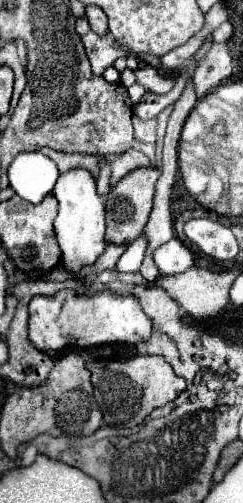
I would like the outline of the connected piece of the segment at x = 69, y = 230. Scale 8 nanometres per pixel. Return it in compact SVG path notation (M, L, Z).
M83 168L63 172L55 184L53 196L59 202L59 214L55 218L55 238L63 252L61 266L65 270L73 272L75 280L81 282L81 278L79 278L81 268L93 266L107 246L107 242L105 242L105 208L103 208L101 198L97 196L93 176Z

